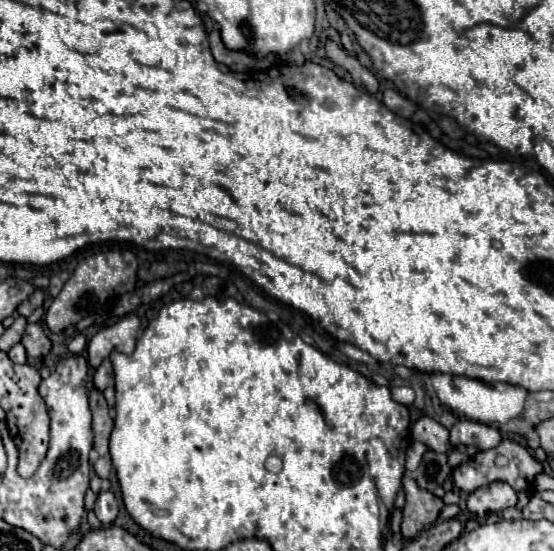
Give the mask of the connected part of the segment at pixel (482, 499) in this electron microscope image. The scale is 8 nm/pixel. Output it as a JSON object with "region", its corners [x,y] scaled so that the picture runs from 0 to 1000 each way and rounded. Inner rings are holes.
{"region":[[[890,873],[875,884],[857,887],[843,906],[843,924],[865,938],[901,931],[933,913],[933,895],[912,873]]]}

